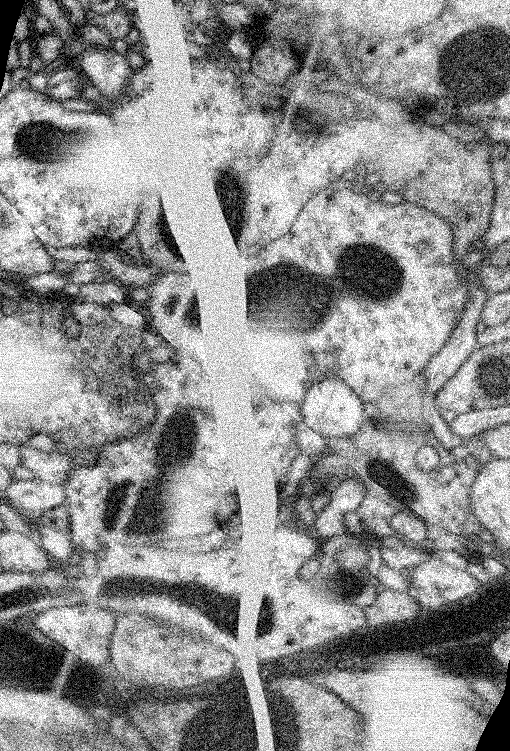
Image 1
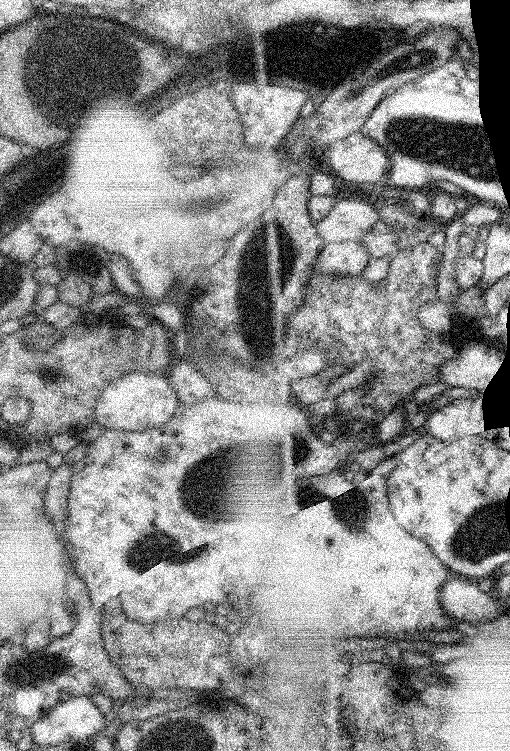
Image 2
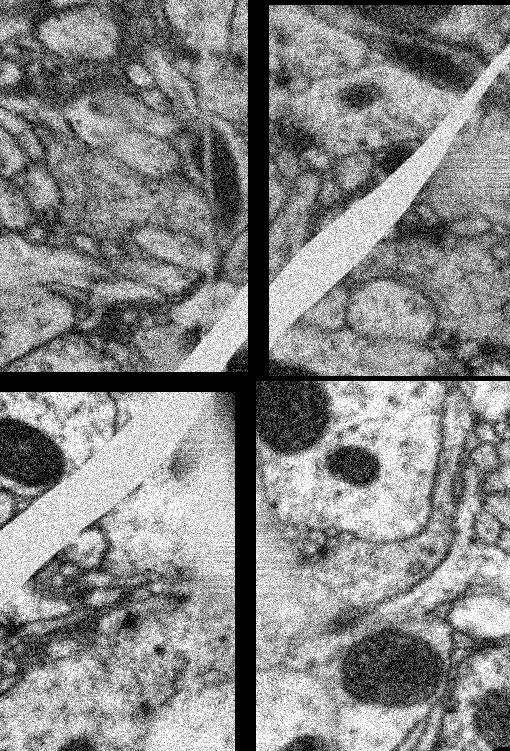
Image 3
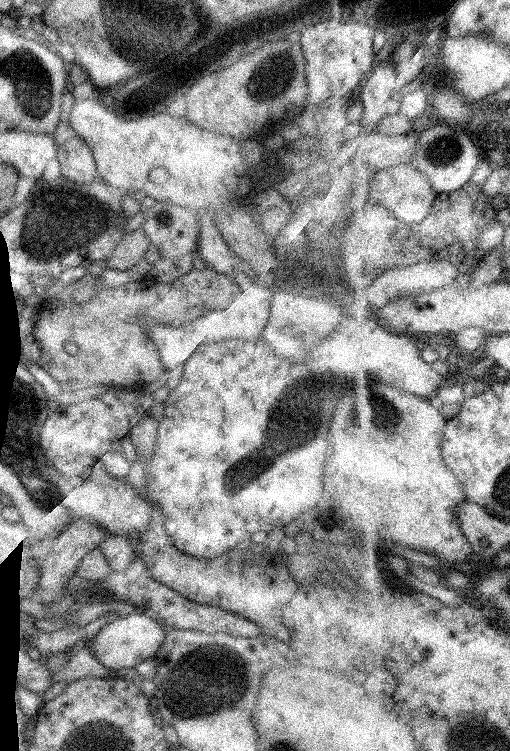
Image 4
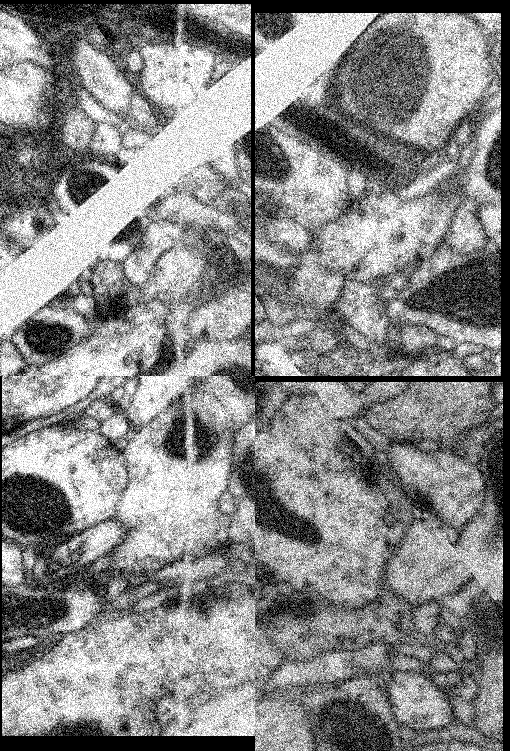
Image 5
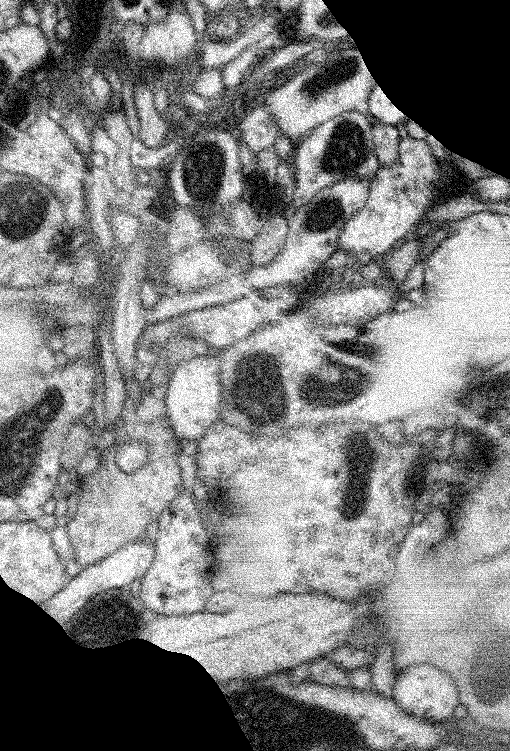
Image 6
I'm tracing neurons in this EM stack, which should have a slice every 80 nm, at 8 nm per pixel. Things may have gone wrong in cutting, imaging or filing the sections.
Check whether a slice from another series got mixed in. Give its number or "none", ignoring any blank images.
none

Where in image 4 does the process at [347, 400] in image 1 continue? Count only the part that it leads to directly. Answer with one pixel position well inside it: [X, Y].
[239, 310]

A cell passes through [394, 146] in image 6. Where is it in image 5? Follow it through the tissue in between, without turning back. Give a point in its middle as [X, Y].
[8, 365]

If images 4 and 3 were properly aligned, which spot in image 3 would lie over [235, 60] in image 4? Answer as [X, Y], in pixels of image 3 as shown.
[314, 15]

